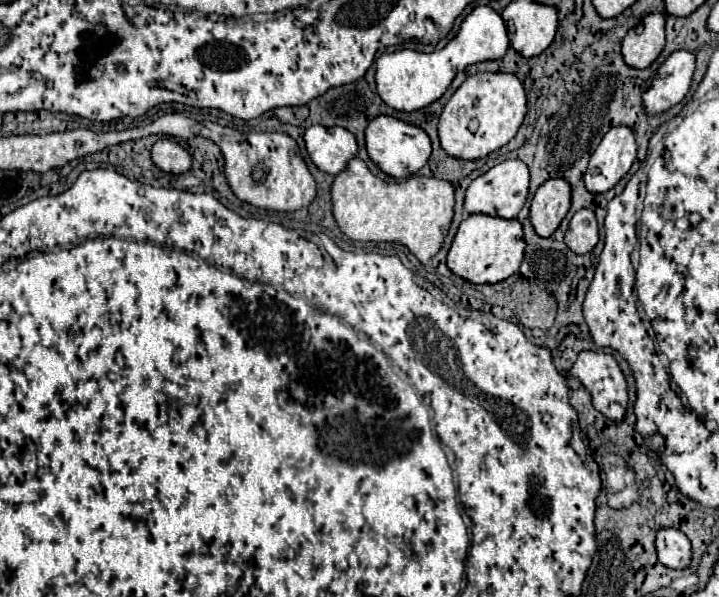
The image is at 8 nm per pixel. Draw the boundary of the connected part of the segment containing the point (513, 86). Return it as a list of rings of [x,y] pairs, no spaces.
[[[483,72],[469,76],[457,88],[457,92],[451,96],[451,100],[445,104],[439,116],[437,132],[441,146],[453,158],[461,160],[485,158],[515,138],[525,112],[527,112],[525,90],[523,84],[513,74]]]

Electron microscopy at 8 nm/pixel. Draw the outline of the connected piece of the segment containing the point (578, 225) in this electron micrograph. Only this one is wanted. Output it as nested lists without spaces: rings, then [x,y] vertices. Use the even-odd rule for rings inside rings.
[[[587,208],[573,214],[569,222],[569,230],[565,232],[565,244],[575,254],[587,254],[595,248],[597,236],[597,220],[595,214]]]

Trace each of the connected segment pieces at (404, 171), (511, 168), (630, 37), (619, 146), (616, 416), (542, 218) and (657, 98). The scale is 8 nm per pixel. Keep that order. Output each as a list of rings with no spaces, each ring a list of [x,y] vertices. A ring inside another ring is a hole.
[[[377,116],[365,130],[365,148],[373,164],[391,178],[407,178],[425,166],[431,154],[429,136],[411,124],[405,124],[391,116]]]
[[[505,160],[469,184],[469,188],[465,192],[465,206],[463,208],[467,214],[487,214],[493,218],[513,220],[513,218],[517,218],[519,210],[525,206],[527,192],[529,192],[527,166],[519,160]]]
[[[665,14],[645,16],[623,40],[623,60],[631,68],[649,68],[665,46]]]
[[[627,126],[611,128],[597,150],[593,152],[587,172],[585,172],[585,188],[591,194],[605,194],[611,190],[631,168],[635,162],[635,136]]]
[[[581,352],[571,374],[579,378],[589,394],[593,396],[593,406],[603,412],[611,422],[623,422],[629,392],[627,380],[613,358],[607,352]]]
[[[561,178],[547,180],[531,200],[529,220],[541,238],[549,238],[571,208],[571,188]]]
[[[679,50],[671,54],[657,70],[651,86],[643,94],[643,108],[647,116],[659,116],[671,106],[679,104],[689,92],[695,70],[695,56]]]

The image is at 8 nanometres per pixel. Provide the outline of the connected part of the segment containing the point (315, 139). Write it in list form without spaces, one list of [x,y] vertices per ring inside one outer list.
[[[311,126],[303,134],[305,148],[313,164],[327,174],[339,174],[357,154],[355,136],[339,126]]]

